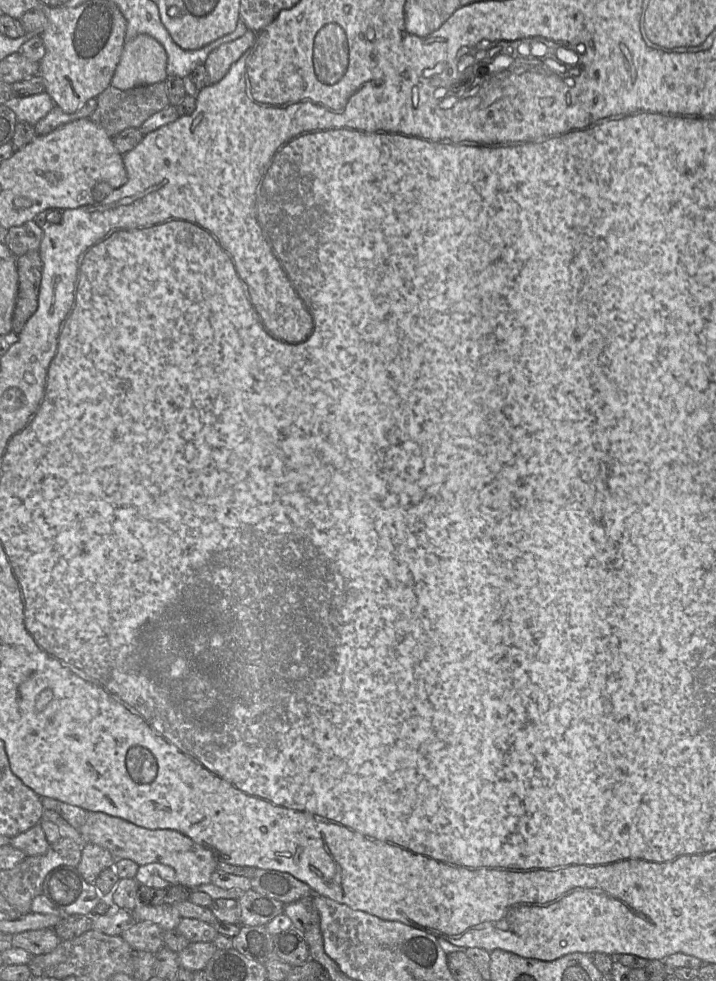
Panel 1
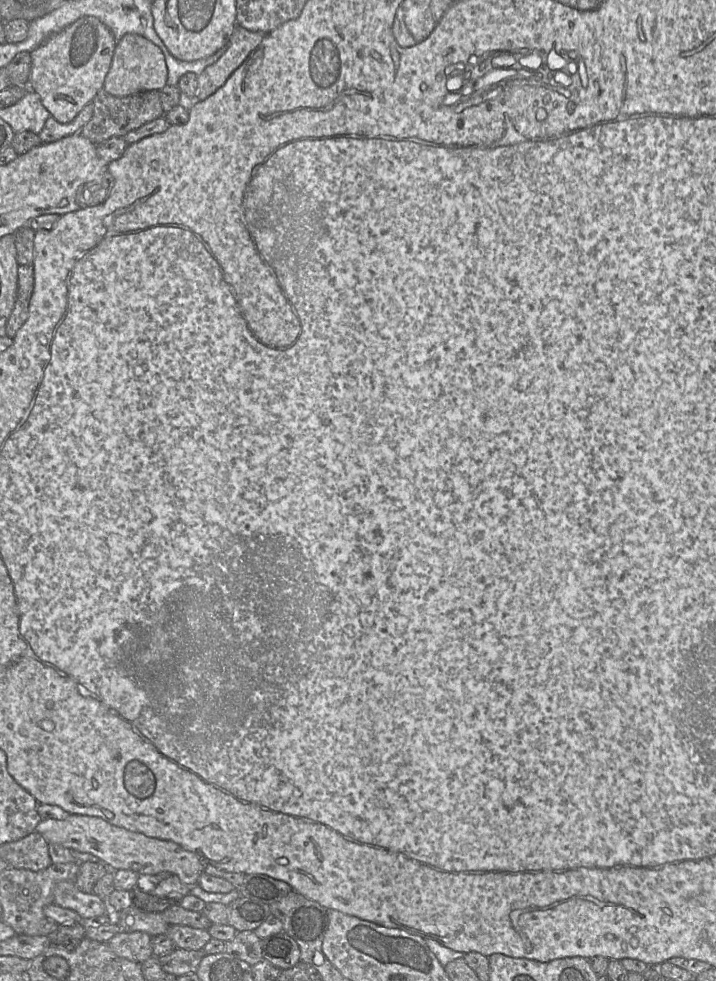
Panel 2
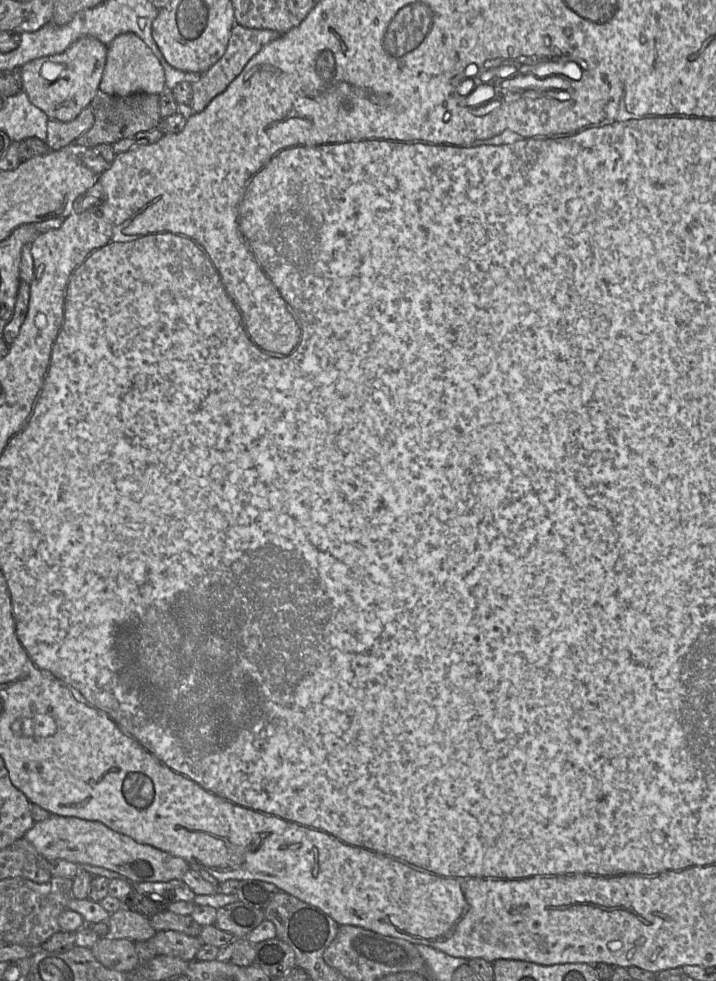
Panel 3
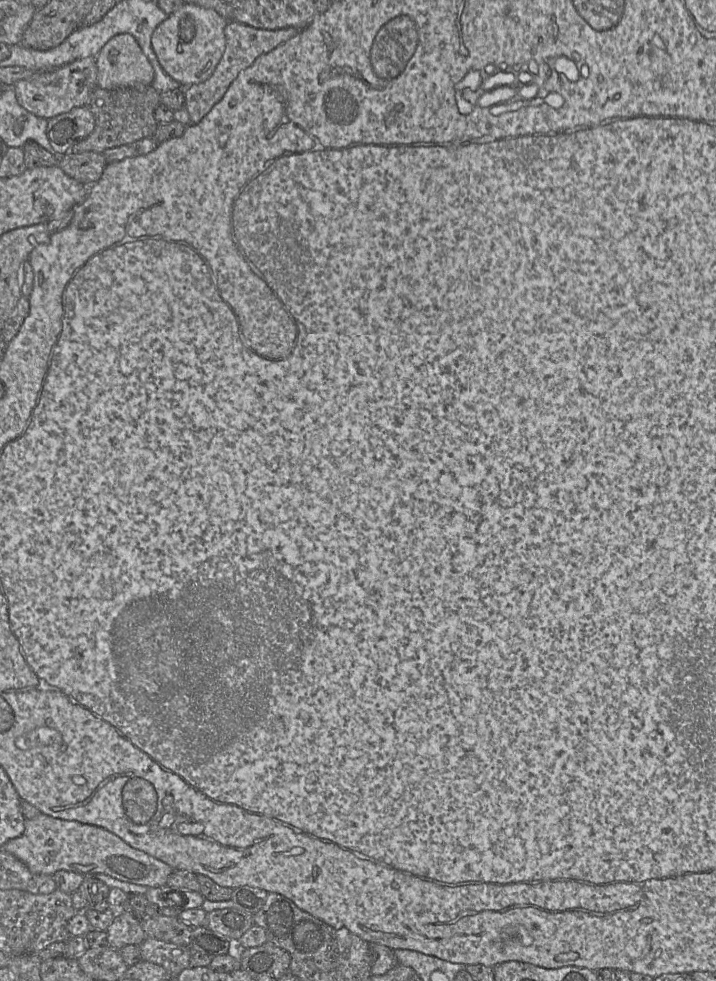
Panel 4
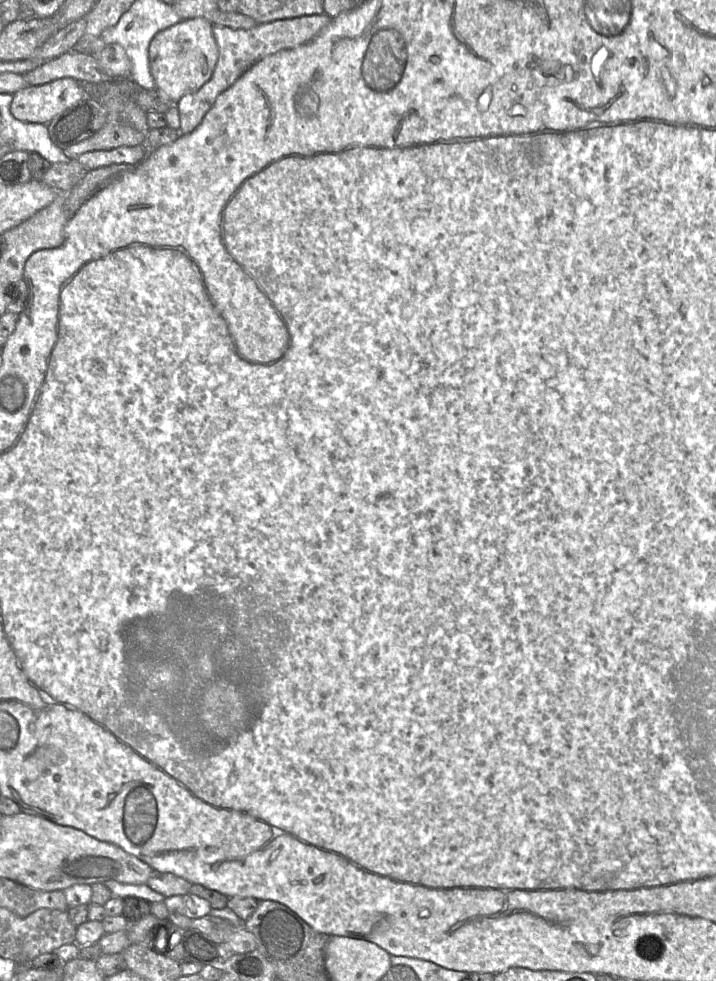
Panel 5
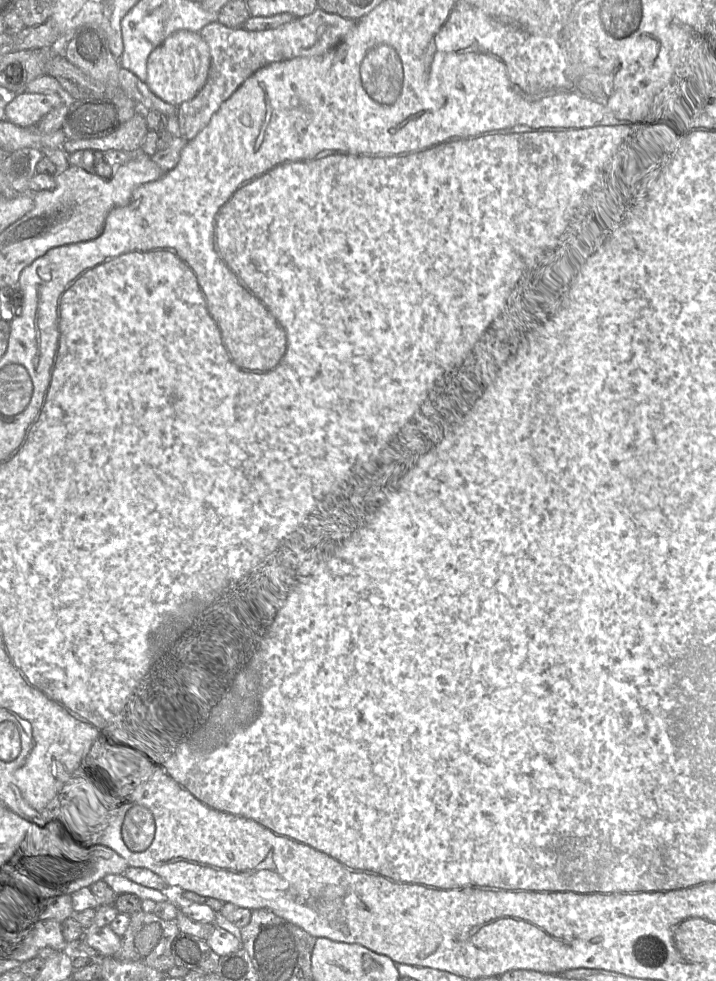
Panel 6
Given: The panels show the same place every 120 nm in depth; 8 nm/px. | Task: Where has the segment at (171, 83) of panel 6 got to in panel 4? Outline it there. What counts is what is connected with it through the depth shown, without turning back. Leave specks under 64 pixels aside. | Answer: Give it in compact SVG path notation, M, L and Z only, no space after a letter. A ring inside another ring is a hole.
M184 3L177 11L168 15L152 34L151 44L163 70L183 87L207 80L218 65L226 45L225 27L229 20L212 9Z

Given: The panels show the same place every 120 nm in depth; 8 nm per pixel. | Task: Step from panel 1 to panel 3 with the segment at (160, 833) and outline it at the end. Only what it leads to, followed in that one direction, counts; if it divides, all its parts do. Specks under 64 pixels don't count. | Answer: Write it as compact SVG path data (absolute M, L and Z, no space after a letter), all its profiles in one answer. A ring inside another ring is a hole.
M52 815L49 819L35 822L23 837L49 862L61 859L79 866L105 868L121 874L132 884L180 880L190 869L184 859L150 845L140 844L98 821Z

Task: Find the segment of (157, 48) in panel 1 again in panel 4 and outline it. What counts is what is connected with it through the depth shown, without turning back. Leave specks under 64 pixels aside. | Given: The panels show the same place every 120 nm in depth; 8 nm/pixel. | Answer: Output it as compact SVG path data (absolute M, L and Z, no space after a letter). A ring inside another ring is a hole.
M128 33L112 37L95 60L97 86L102 89L150 86L154 79L152 65Z

